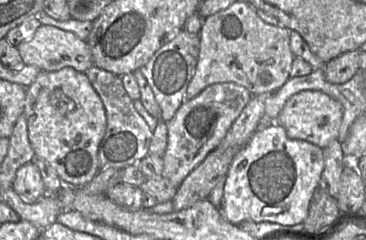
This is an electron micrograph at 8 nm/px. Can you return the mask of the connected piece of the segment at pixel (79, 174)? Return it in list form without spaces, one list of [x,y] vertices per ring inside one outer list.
[[[71,67],[40,71],[26,88],[23,114],[35,156],[55,169],[63,183],[82,187],[99,171],[98,149],[106,131],[106,112],[85,72]]]

